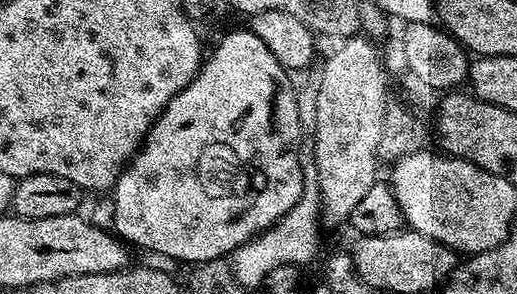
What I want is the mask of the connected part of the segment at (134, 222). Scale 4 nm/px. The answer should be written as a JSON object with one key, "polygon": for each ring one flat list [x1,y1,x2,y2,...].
{"polygon":[[249,28,234,30,231,34,224,35,219,40,218,47,211,54,209,51,208,57,199,66,198,75,181,92,172,96,170,103,162,109,162,115,156,119,154,127,147,132,142,145,114,183,112,187,113,233,131,247,139,246,142,250,155,250,166,258,197,264,232,254,235,248,243,246,249,238,261,234,263,230,279,222,298,203,304,189,302,174,298,171,298,158,292,151,286,150,286,146,292,145,298,138,298,102,294,99,290,78,291,75,278,63,276,56,268,52,264,40,260,40,260,36,256,36]]}

